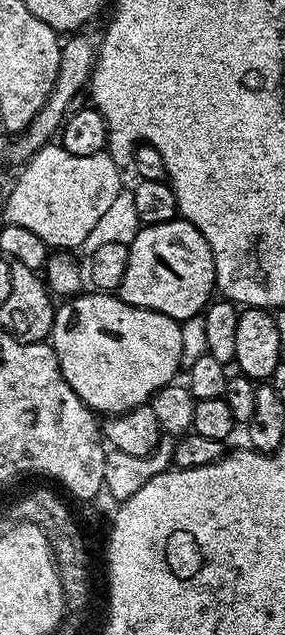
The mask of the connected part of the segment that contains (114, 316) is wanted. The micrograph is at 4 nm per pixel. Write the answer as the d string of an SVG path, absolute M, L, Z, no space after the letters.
M81 292L57 305L50 344L58 356L62 376L66 376L66 384L78 392L93 412L100 416L125 414L127 410L151 403L153 396L173 381L176 373L181 373L182 326L162 312L131 306L115 293L91 293Z

